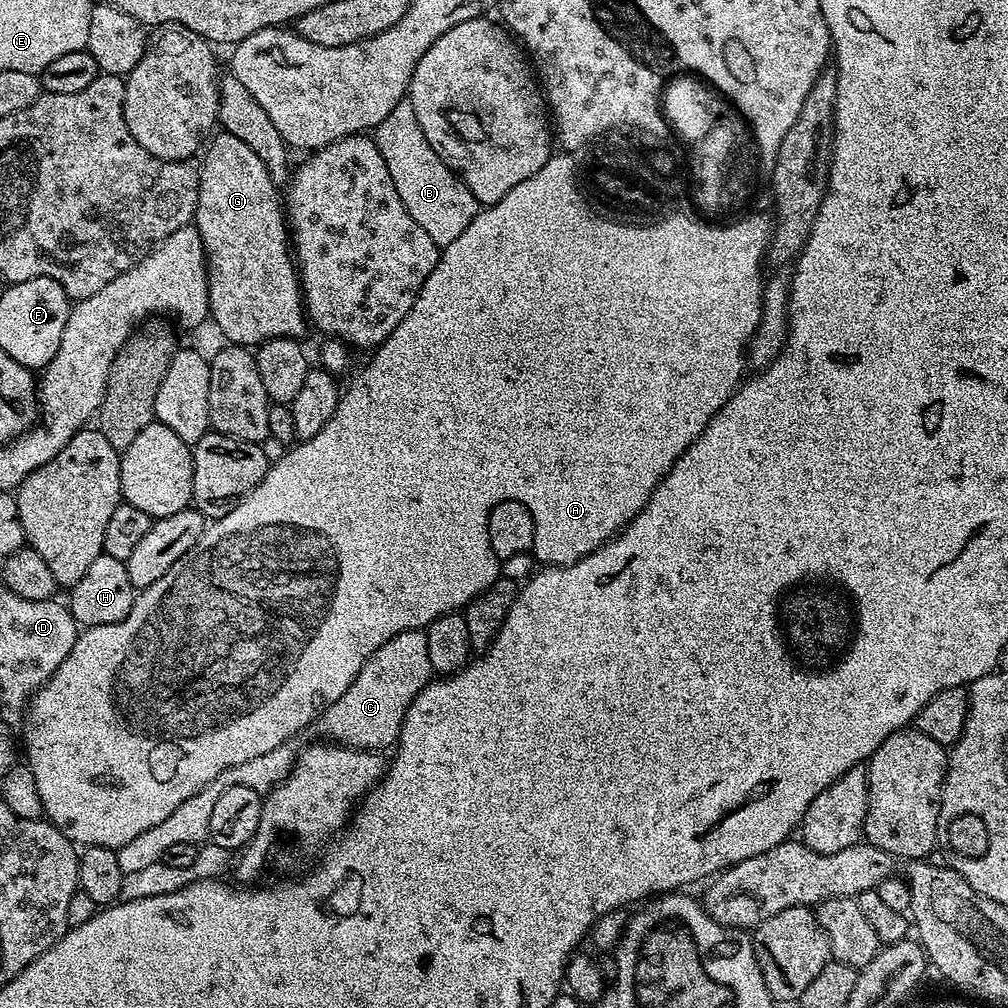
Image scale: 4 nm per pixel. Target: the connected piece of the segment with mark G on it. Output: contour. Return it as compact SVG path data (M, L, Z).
M223 130L217 131L216 137L213 135L207 141L206 150L208 153L204 156L204 164L199 165L200 185L198 186L198 202L196 203L196 215L194 217L194 227L204 243L204 262L208 265L208 311L210 313L211 323L216 323L220 327L223 338L230 344L243 344L245 346L259 346L266 343L267 340L274 338L290 338L291 340L303 337L304 331L309 331L310 321L306 315L306 309L300 291L300 282L298 279L298 269L294 263L293 253L290 251L290 232L286 227L286 212L282 207L282 196L278 193L278 185L274 183L262 159L245 142L236 138Z

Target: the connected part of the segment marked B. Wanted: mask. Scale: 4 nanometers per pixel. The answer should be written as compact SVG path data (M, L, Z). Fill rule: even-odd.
M405 98L398 102L374 130L374 139L382 154L382 162L386 162L386 170L390 170L390 178L394 178L398 198L402 198L402 206L406 206L410 218L414 218L414 222L418 222L418 226L422 226L422 230L426 230L426 234L430 234L436 244L443 246L454 242L454 238L458 238L458 234L462 234L462 230L466 230L466 226L474 222L482 205L476 201L474 194L470 194L460 177L450 170L450 166L446 166L446 162L442 162L438 154L434 154L434 146L426 142L426 134L422 134L422 126L418 126L418 118L414 118L411 99Z

